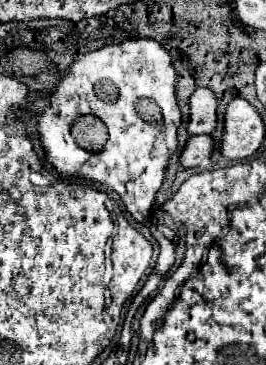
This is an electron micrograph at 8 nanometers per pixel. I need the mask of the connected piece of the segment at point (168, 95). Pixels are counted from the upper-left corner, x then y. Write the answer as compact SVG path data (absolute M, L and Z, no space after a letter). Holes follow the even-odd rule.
M135 38L105 46L95 52L79 54L63 80L57 82L55 92L31 106L31 110L37 114L45 154L51 156L51 164L61 176L89 178L113 188L121 196L127 212L137 222L147 222L155 204L155 194L161 190L167 178L171 150L167 148L165 138L177 138L177 128L181 124L181 108L177 104L175 86L177 72L173 68L173 60L169 52L155 40ZM139 98L149 98L163 110L163 124L155 126L139 118L135 110Z

